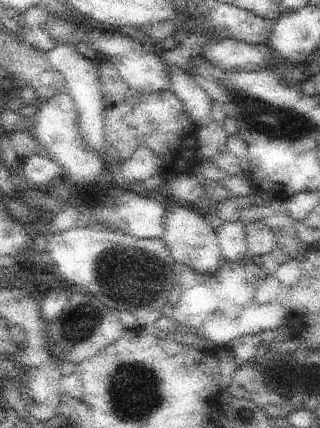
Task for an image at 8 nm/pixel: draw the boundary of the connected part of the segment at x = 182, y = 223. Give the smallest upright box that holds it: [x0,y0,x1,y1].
[164,203,225,274]

